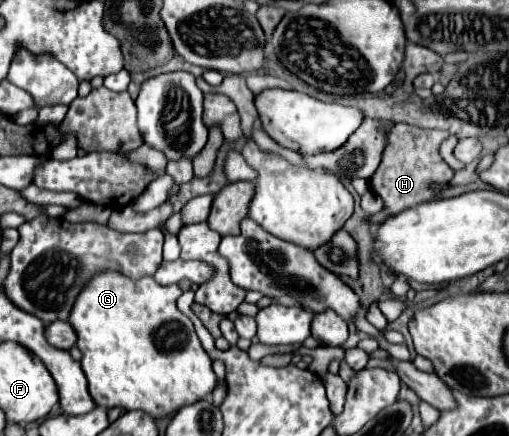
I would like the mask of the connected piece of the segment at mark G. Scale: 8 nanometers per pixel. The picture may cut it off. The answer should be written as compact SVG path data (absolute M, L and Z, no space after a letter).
M99 273L93 277L83 293L77 297L69 323L77 331L77 347L83 353L81 365L89 381L89 393L95 405L113 409L121 407L125 411L141 409L153 419L175 415L181 407L197 403L211 395L217 385L217 377L211 369L211 359L199 343L193 323L183 315L175 301L183 291L177 285L157 285L153 277L143 277L131 281L121 277L121 273Z

